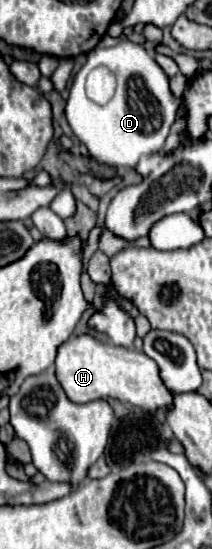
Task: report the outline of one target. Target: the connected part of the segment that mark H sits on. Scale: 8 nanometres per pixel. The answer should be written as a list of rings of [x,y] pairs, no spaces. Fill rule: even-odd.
[[[80,334],[70,336],[64,344],[60,344],[54,364],[56,364],[56,380],[60,380],[60,386],[64,388],[66,396],[76,404],[114,398],[120,402],[130,402],[146,412],[174,408],[174,396],[164,386],[158,364],[144,352],[106,344],[90,334]]]

